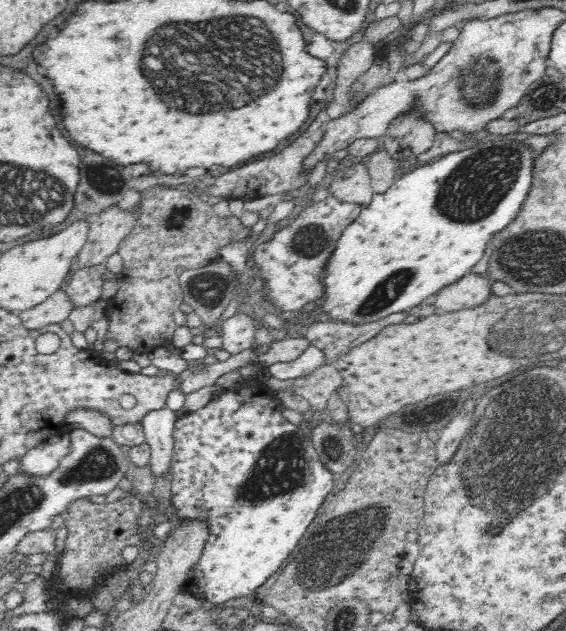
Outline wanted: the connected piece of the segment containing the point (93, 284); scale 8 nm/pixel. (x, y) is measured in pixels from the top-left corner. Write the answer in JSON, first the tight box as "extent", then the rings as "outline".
{"extent":[63,264,107,308],"outline":[[[105,264],[74,268],[63,285],[63,289],[67,291],[67,295],[73,303],[73,308],[91,305],[100,298],[105,282],[103,274],[107,271]]]}

